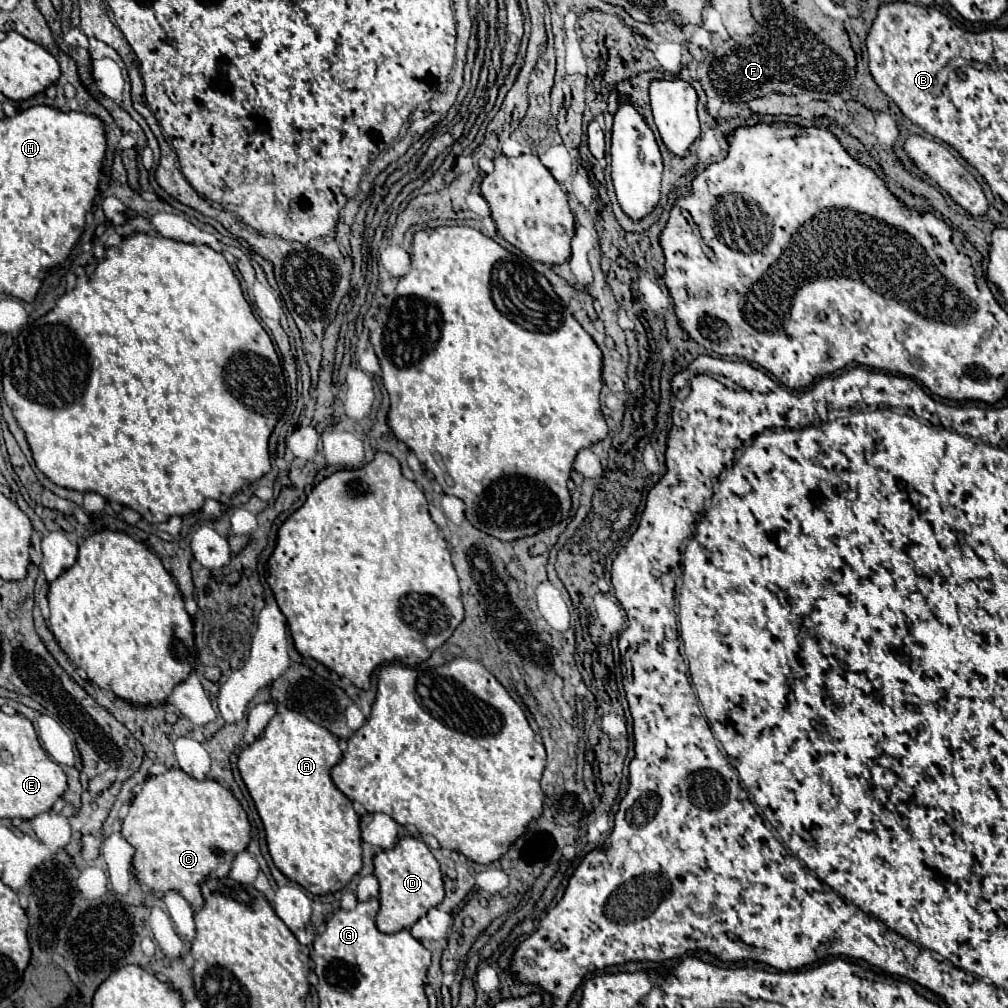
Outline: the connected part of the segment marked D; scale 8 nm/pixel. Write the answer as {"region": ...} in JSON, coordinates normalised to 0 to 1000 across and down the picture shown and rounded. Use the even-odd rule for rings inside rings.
{"region":[[[398,830],[390,842],[374,846],[372,870],[378,876],[378,902],[372,912],[374,922],[380,926],[394,926],[398,922],[406,922],[414,912],[422,910],[428,900],[434,900],[439,894],[439,872],[436,856],[426,844],[426,840],[412,830]]]}

